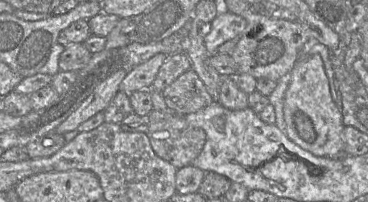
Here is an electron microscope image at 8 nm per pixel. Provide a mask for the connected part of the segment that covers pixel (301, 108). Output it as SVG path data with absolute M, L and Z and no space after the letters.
M319 54L301 55L288 76L284 99L285 134L298 146L318 157L341 157L345 154L342 113L330 93L328 77Z

